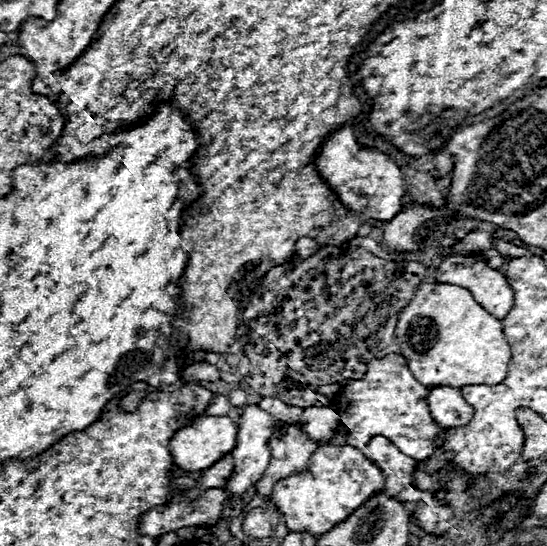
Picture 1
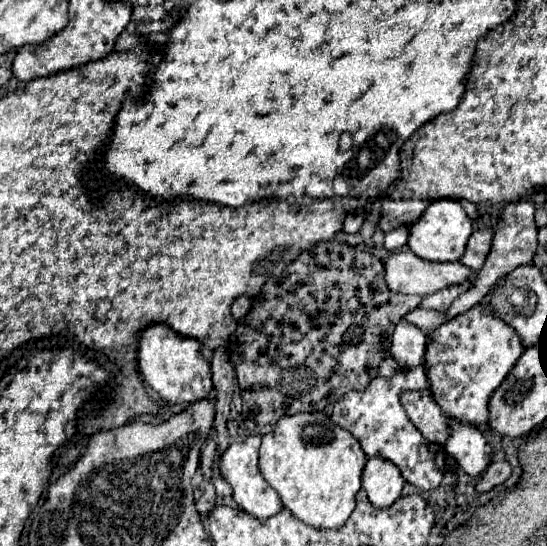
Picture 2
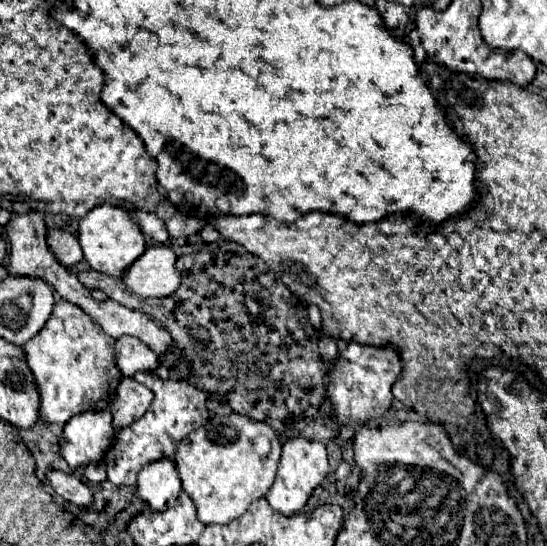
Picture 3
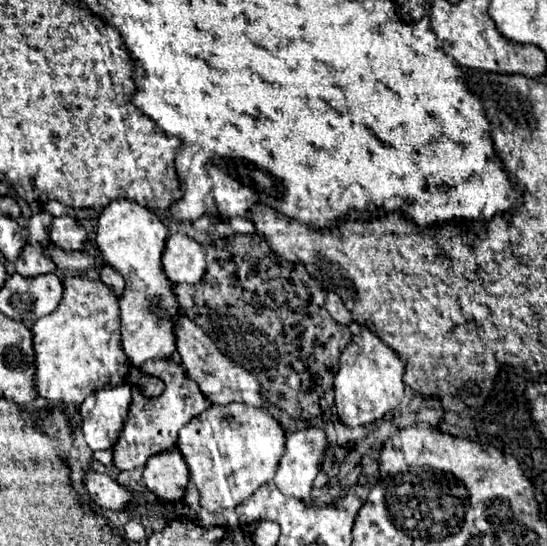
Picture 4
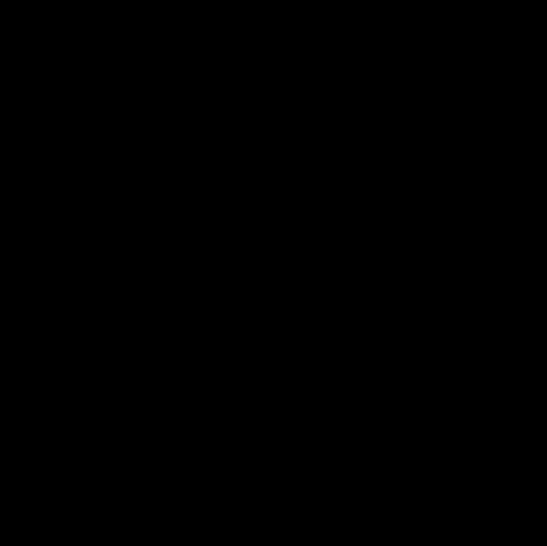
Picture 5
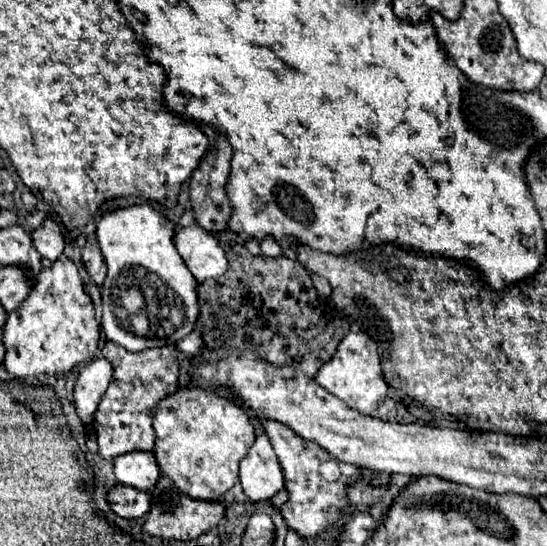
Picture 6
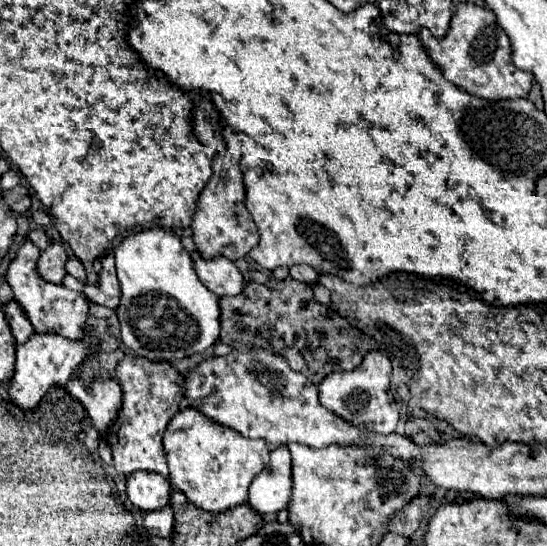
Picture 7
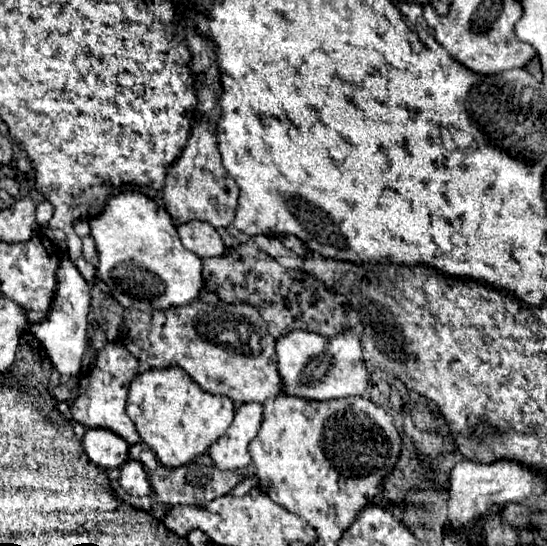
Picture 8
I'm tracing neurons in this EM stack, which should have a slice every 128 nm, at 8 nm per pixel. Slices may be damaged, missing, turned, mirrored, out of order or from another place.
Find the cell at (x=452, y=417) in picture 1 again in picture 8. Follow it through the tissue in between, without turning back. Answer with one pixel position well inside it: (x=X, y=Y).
(x=102, y=448)

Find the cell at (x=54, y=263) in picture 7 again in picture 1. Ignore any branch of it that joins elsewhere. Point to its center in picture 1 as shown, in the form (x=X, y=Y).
(x=216, y=475)

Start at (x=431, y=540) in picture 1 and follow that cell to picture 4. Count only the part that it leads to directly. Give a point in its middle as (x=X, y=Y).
(x=103, y=489)

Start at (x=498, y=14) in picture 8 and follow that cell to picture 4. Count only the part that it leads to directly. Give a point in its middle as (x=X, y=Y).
(x=465, y=31)

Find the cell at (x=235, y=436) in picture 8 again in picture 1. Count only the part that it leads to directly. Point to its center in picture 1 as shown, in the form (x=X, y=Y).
(x=490, y=288)

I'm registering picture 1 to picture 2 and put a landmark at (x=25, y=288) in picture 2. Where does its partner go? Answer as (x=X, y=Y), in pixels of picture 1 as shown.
(x=326, y=25)

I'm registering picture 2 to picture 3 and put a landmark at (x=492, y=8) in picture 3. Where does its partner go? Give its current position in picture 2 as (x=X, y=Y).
(x=54, y=8)

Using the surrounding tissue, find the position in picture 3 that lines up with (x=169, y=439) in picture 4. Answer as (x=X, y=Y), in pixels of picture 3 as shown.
(x=157, y=452)

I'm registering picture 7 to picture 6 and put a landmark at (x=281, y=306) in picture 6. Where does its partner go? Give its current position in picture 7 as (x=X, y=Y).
(x=292, y=322)

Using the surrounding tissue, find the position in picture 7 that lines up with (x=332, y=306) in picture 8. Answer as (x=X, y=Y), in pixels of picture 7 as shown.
(x=363, y=342)

